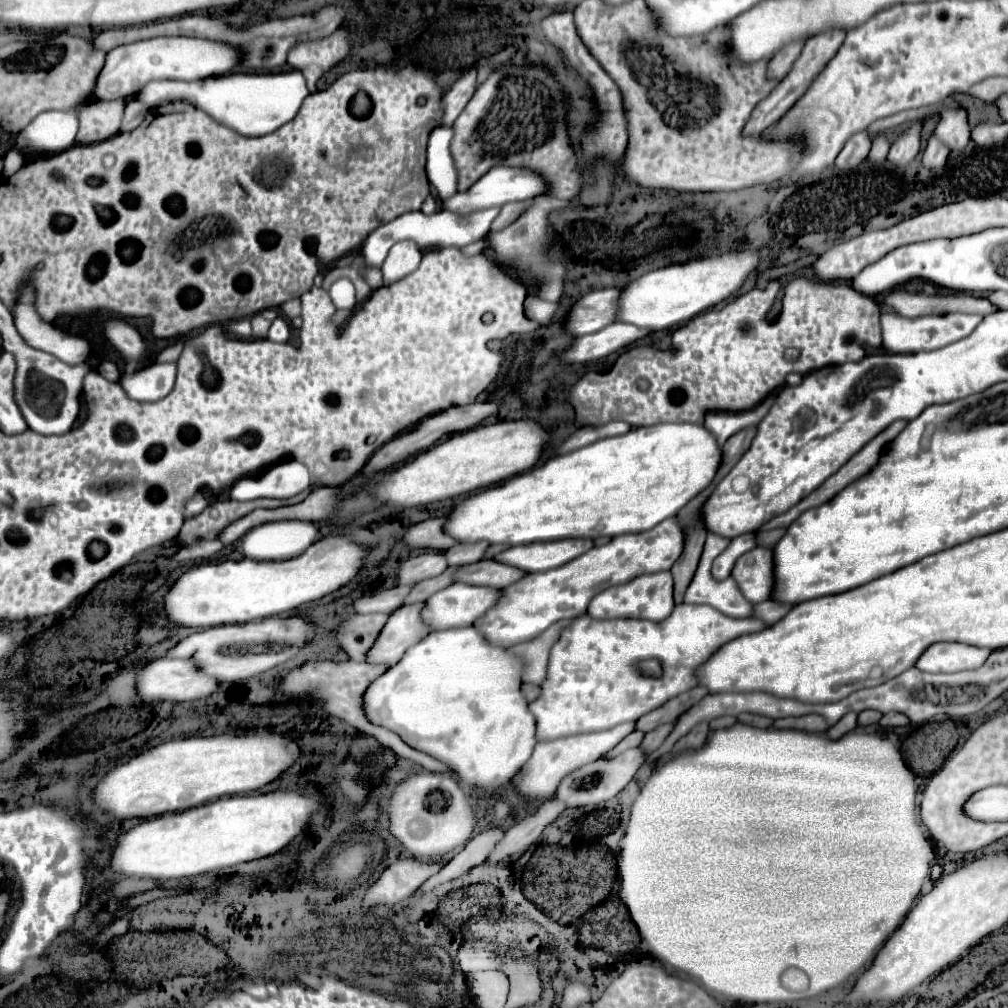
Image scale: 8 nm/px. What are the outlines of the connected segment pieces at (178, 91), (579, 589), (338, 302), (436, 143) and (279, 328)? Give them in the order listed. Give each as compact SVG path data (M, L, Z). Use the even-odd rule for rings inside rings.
M287 71L287 73L267 73L267 75L229 73L213 79L199 79L197 83L153 81L143 87L137 99L141 99L141 103L149 107L159 107L171 101L189 101L191 105L203 109L225 127L229 125L233 131L245 137L261 137L289 123L297 115L307 95L309 91L301 71Z
M675 517L665 519L651 531L613 537L607 545L593 547L581 557L557 569L531 573L525 579L519 579L517 583L513 583L513 587L505 589L509 591L509 595L505 595L505 603L497 603L497 607L489 615L485 615L481 623L475 623L475 627L493 645L499 647L507 645L511 647L531 641L553 623L561 619L573 619L585 613L589 601L607 587L629 583L631 579L645 573L669 571L683 553L683 545L685 545L685 531Z
M337 279L329 287L329 295L337 309L353 309L355 307L355 287L349 279Z
M437 127L427 147L427 177L441 201L457 193L457 169L449 151L453 127Z
M277 317L271 323L271 329L269 329L267 339L269 341L277 341L277 343L285 343L289 339L289 323L283 317Z

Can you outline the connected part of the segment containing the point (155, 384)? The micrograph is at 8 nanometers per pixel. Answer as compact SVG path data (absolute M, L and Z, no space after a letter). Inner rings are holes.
M154 363L135 373L123 373L117 383L133 401L159 401L173 389L176 373L175 363Z

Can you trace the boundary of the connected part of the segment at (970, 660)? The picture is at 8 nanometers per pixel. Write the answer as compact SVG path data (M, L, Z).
M941 641L929 645L917 659L915 667L927 673L957 673L965 669L977 669L991 655L985 647L973 647L965 643Z

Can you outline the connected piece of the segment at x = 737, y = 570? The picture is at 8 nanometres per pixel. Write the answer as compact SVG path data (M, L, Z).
M755 547L741 555L731 573L741 589L741 593L751 603L761 603L771 599L775 587L773 575L773 551L767 547Z

